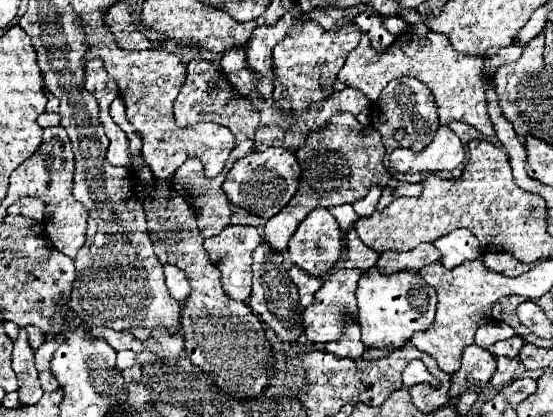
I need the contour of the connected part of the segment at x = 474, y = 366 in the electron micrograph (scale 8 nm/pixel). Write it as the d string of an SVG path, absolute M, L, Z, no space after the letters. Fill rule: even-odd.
M469 345L463 351L463 361L461 369L451 375L451 389L449 389L449 401L455 401L455 397L465 391L465 385L469 383L467 379L473 379L479 390L483 390L491 379L491 375L497 369L495 357L477 345Z

